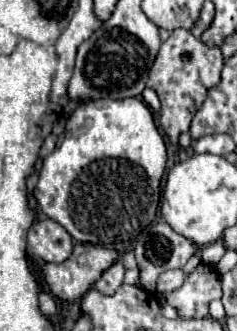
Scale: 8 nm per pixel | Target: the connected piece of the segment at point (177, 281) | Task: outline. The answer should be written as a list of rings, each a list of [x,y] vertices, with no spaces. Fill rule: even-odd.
[[[171,269],[171,271],[165,271],[159,275],[159,281],[157,281],[157,291],[159,293],[171,293],[175,289],[179,289],[179,285],[183,285],[183,271],[181,269]]]

